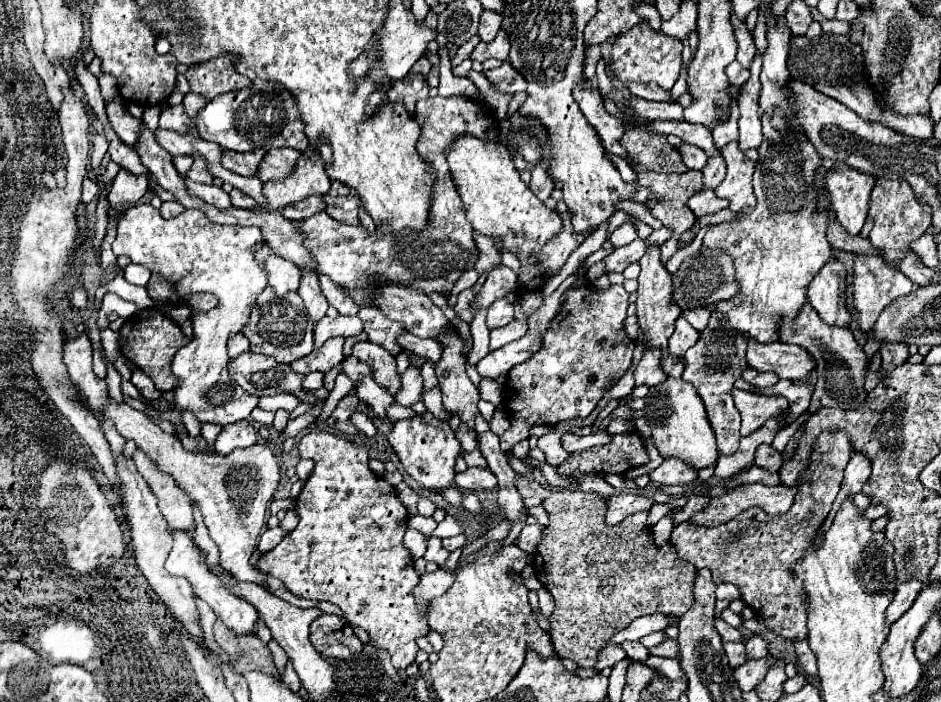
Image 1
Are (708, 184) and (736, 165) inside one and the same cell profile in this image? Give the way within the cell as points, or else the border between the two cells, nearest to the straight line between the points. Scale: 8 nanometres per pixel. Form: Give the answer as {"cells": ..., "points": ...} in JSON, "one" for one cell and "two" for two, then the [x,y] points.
{"cells":"two","points":[[715,191],[719,187],[719,184],[723,182],[724,177],[726,176],[726,164],[724,163],[723,157],[720,155]]}

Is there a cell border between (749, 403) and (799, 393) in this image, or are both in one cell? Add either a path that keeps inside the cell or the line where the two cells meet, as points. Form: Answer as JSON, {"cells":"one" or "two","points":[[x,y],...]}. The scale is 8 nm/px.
{"cells":"two","points":[[753,391],[754,394],[759,394],[760,396],[783,395],[784,399],[788,400],[788,408],[780,417]]}

